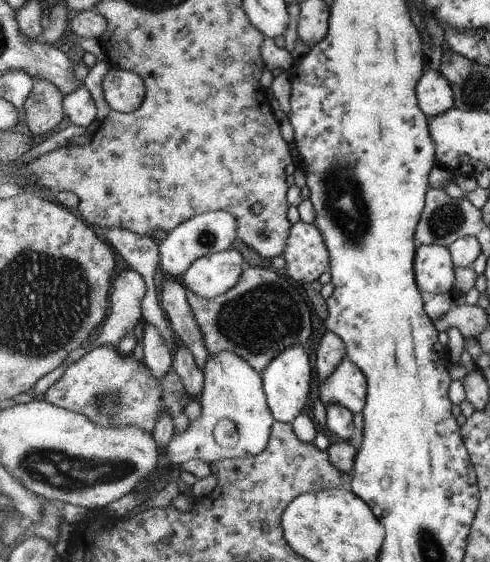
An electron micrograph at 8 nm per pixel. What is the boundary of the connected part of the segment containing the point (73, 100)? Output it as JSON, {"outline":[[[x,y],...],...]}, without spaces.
{"outline":[[[82,85],[79,90],[64,95],[63,108],[65,108],[65,114],[69,120],[77,126],[89,128],[97,120],[97,114],[99,114],[93,94],[85,85]]]}

